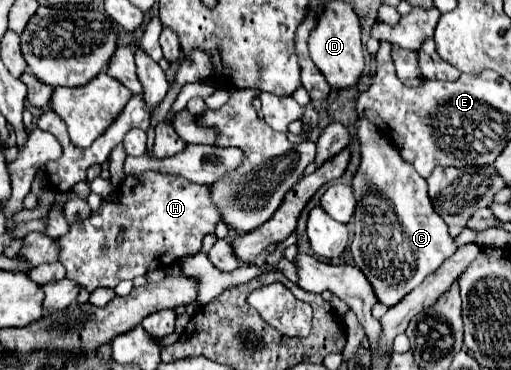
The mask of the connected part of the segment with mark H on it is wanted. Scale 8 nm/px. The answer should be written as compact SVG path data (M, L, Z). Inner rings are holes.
M146 171L142 175L128 175L120 183L116 201L102 201L100 209L92 211L88 219L72 223L70 231L58 239L58 261L66 267L66 277L78 281L86 291L98 287L114 289L124 279L134 279L146 275L148 271L176 263L182 257L196 255L202 249L202 239L212 235L220 215L212 207L212 197L208 197L206 185L196 185L180 175L162 175L156 171ZM118 231L124 231L124 241L118 243Z

